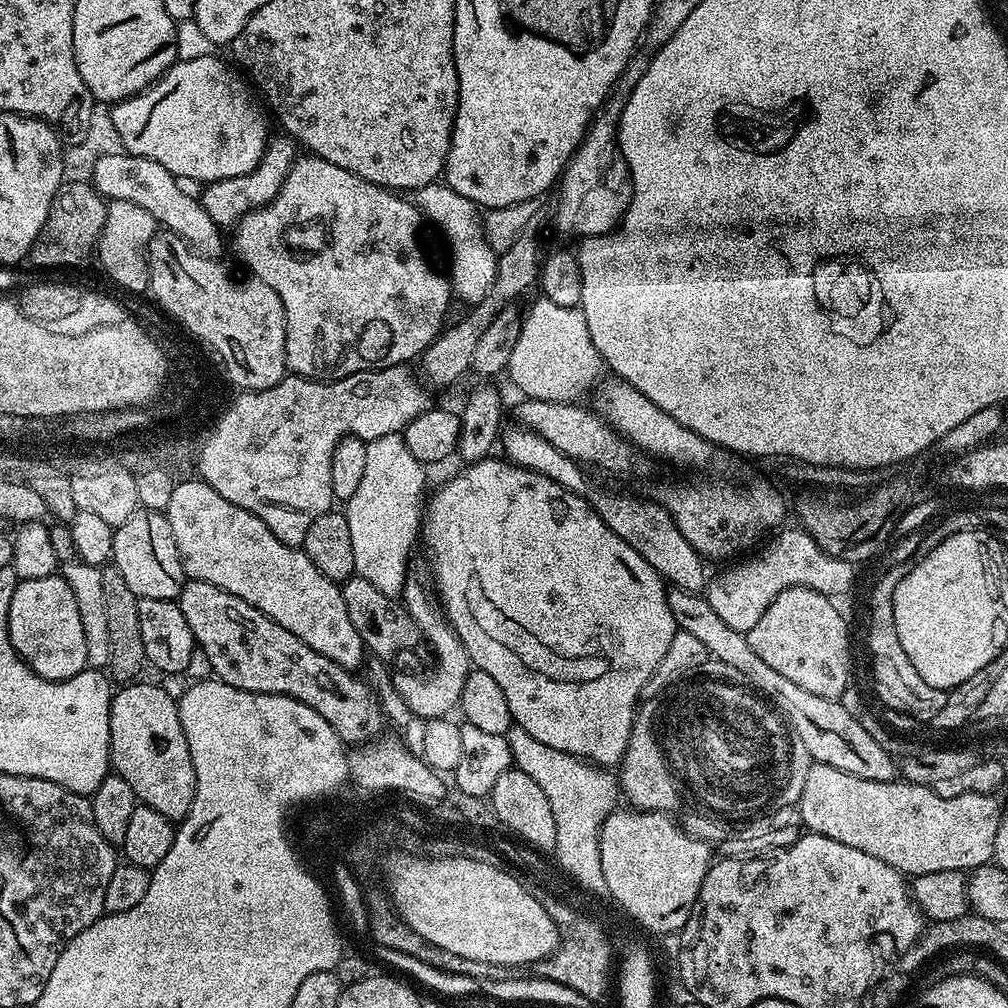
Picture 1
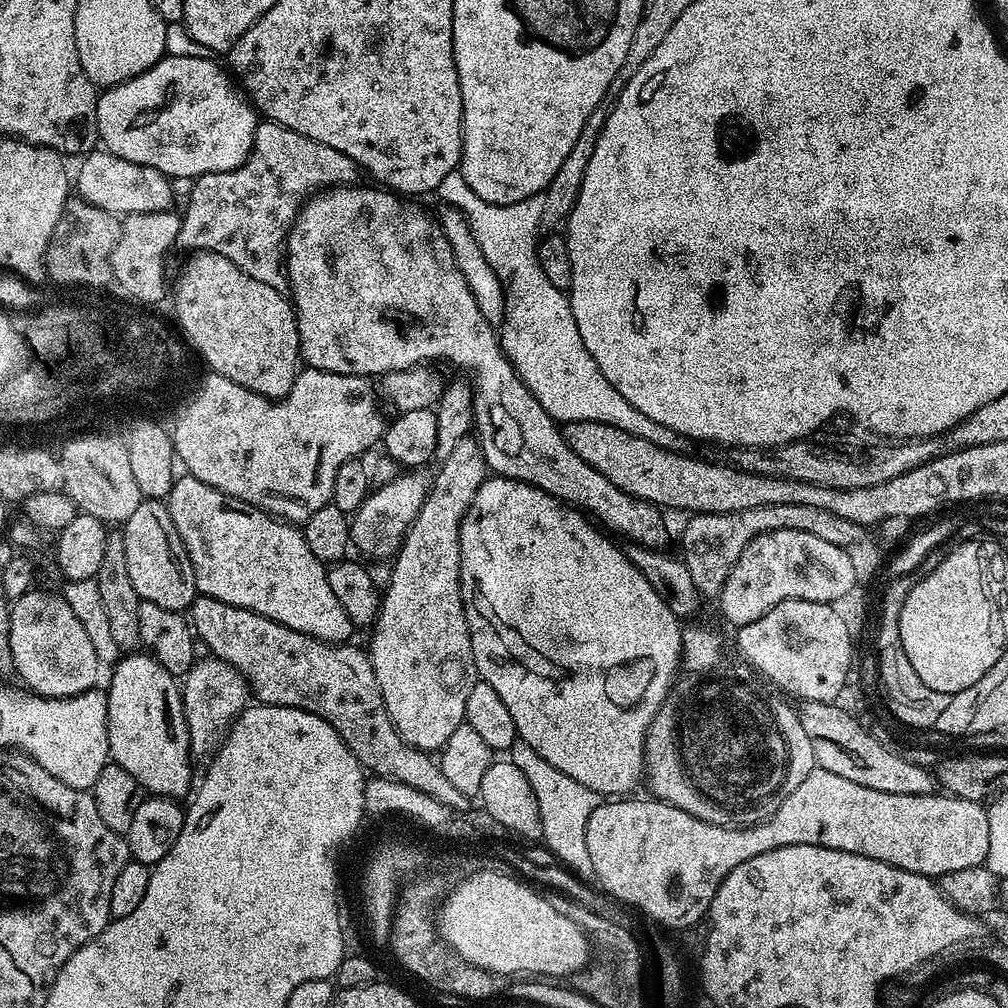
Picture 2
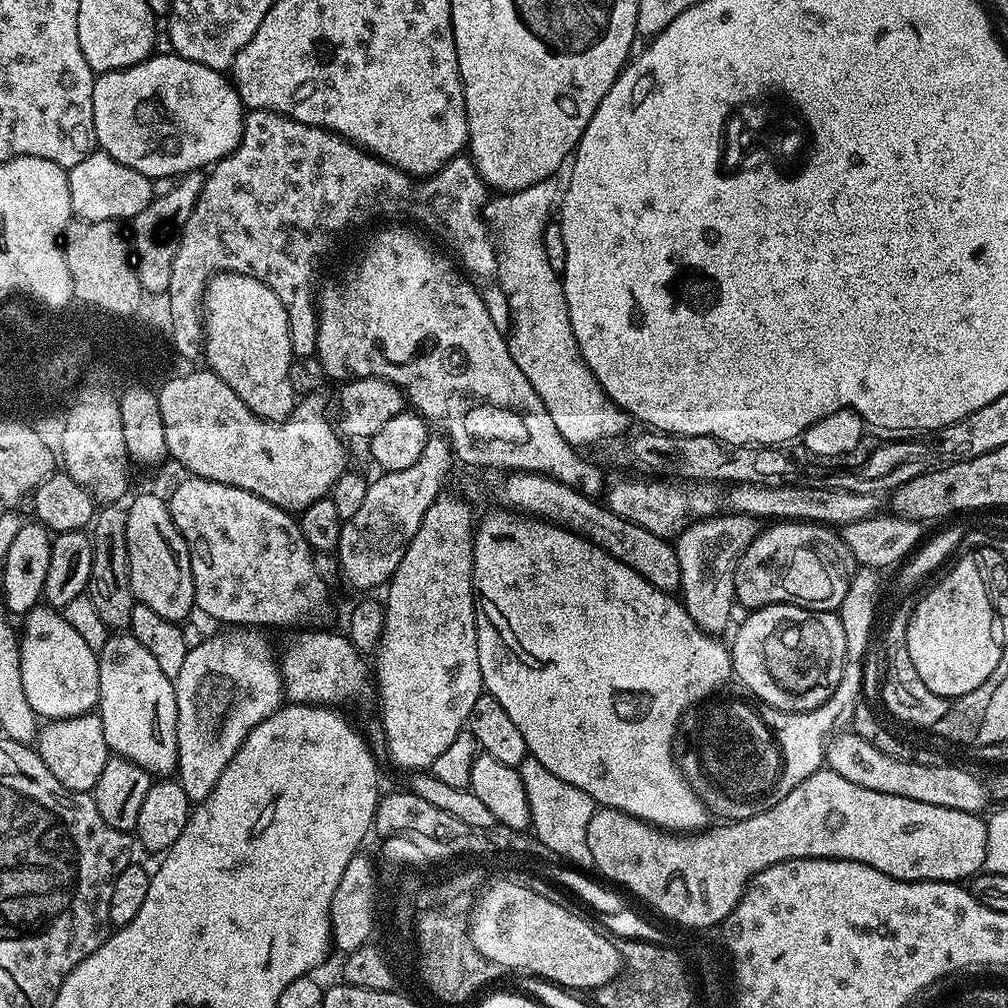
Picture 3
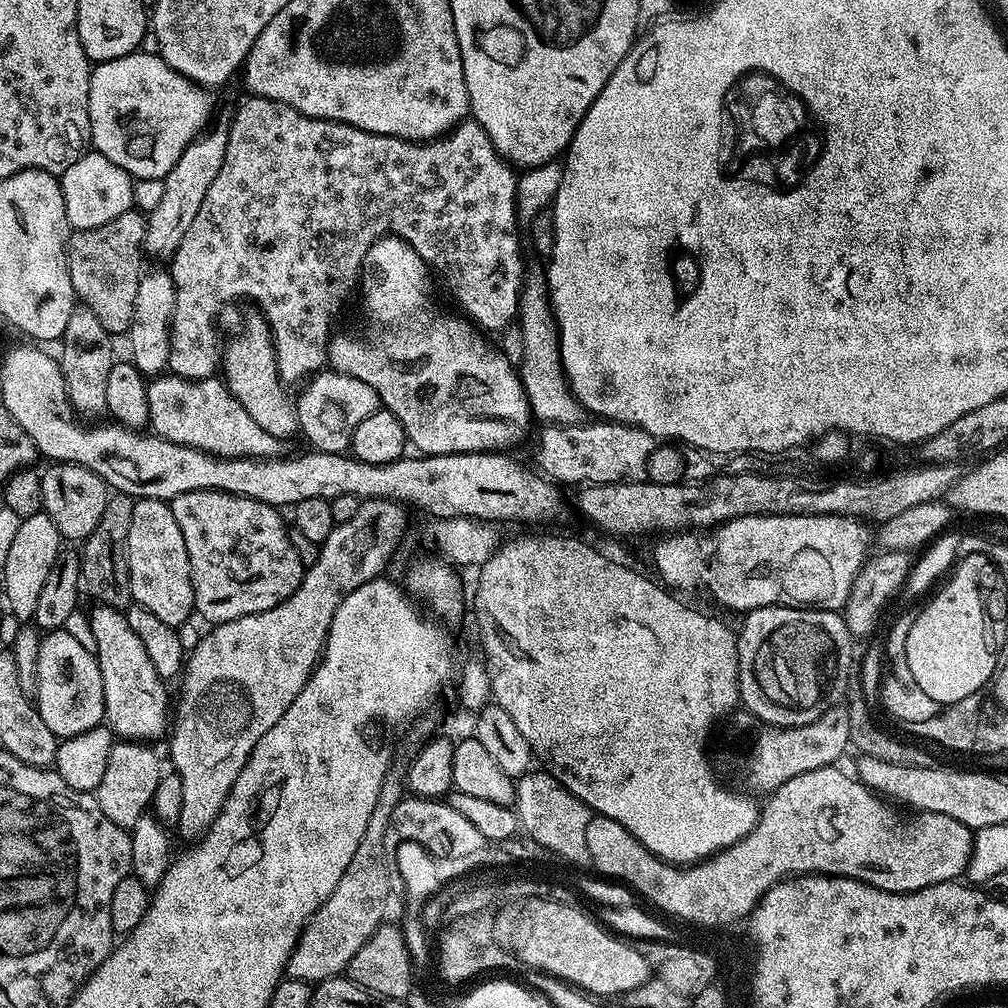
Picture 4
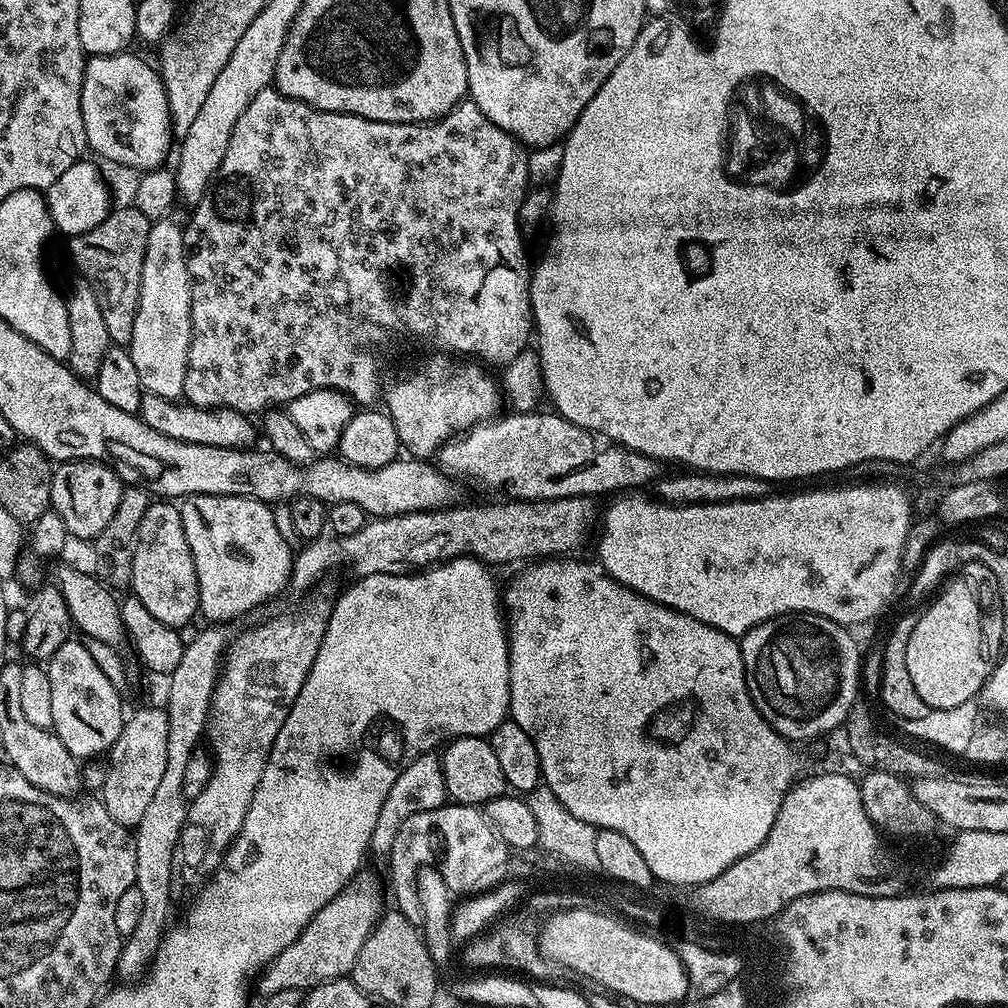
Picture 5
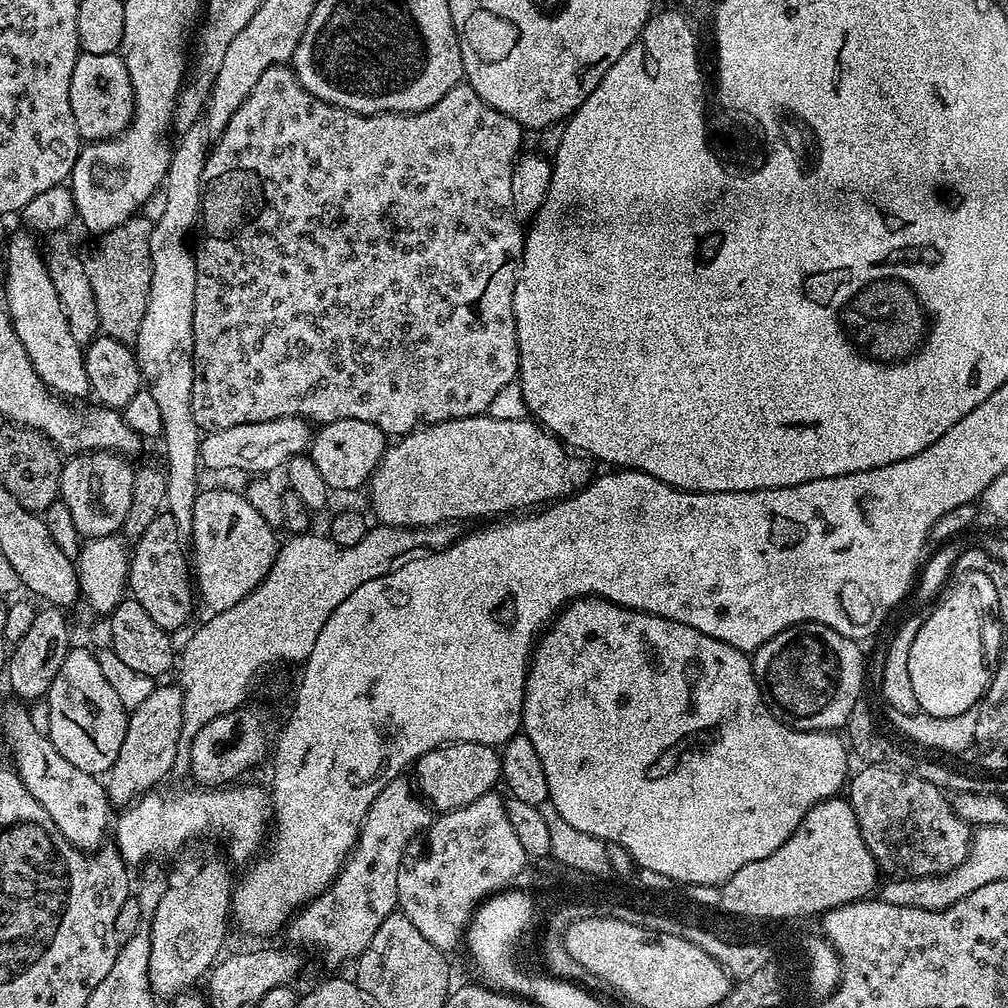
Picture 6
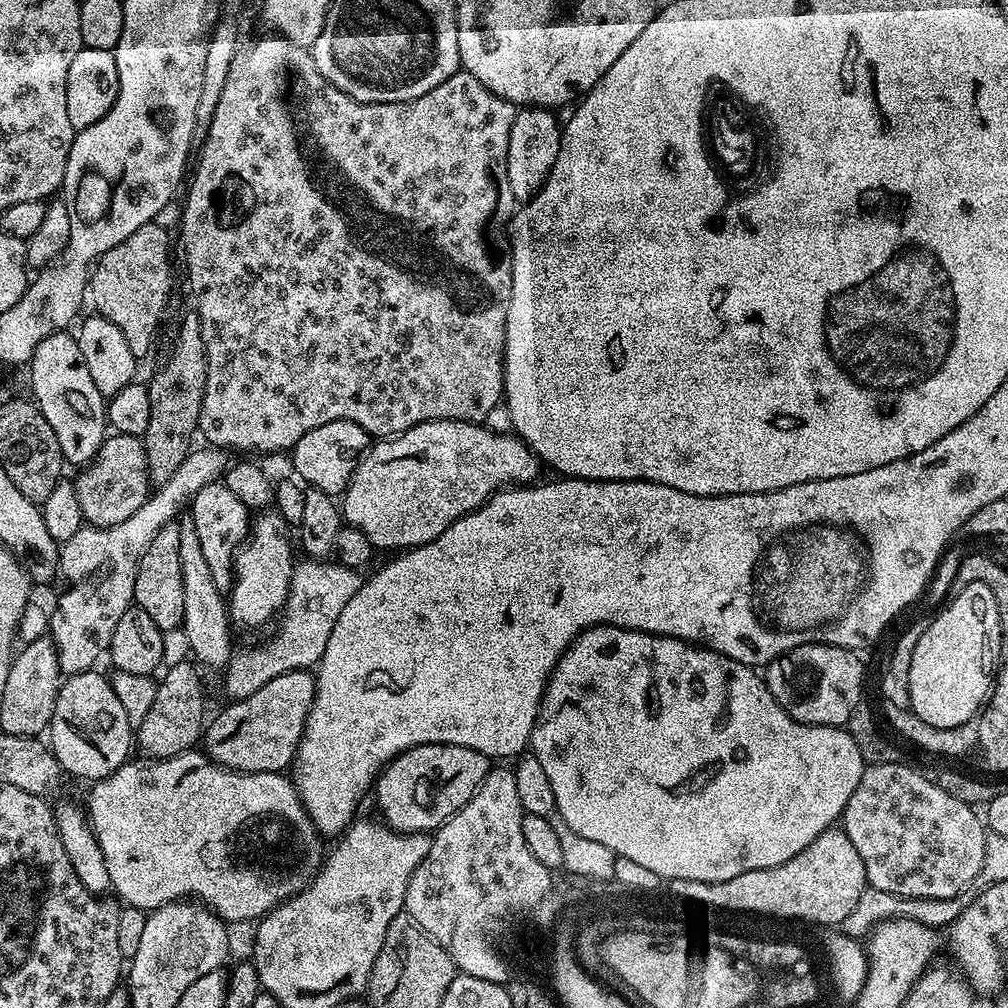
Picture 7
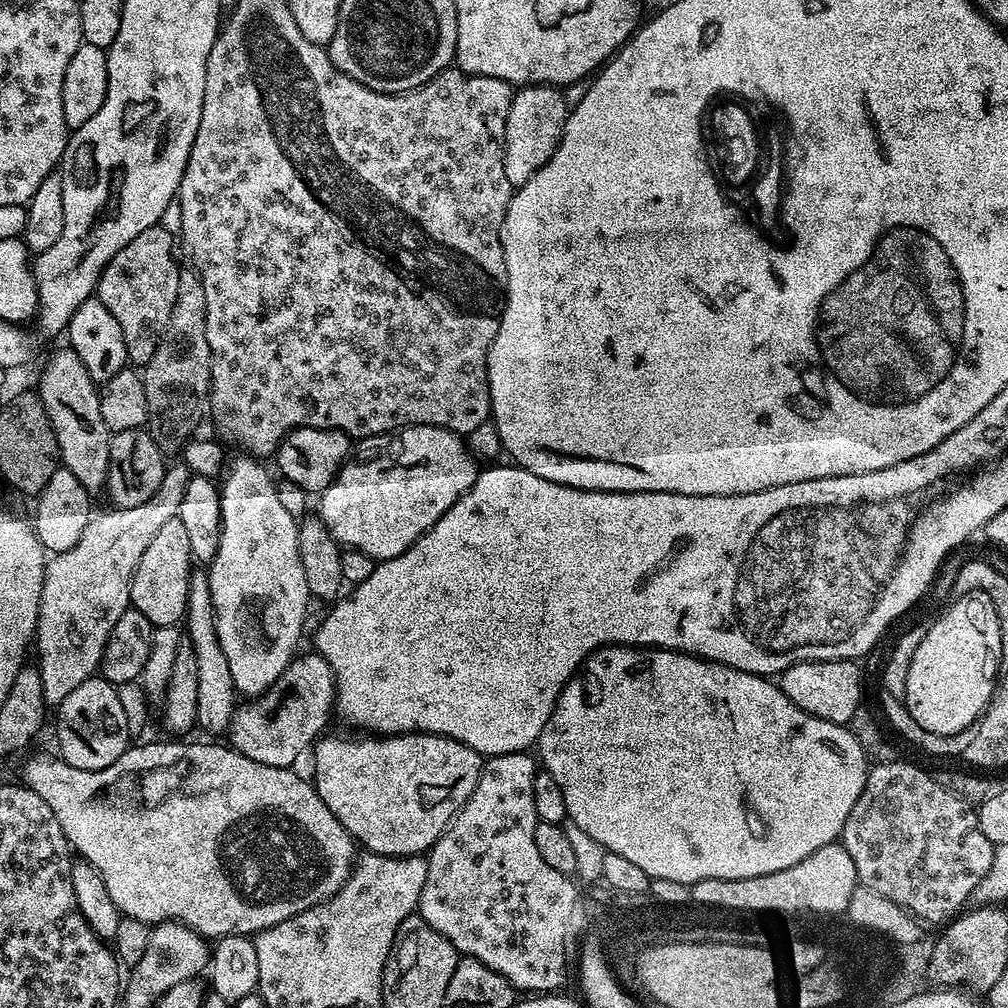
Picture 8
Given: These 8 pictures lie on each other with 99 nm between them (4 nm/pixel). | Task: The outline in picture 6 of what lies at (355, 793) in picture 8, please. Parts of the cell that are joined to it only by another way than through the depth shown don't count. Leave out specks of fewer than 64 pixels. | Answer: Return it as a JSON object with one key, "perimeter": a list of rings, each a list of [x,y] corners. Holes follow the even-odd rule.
{"perimeter":[[[446,744],[442,748],[435,748],[416,761],[415,772],[415,787],[437,813],[461,808],[482,798],[502,780],[500,752],[491,744]]]}

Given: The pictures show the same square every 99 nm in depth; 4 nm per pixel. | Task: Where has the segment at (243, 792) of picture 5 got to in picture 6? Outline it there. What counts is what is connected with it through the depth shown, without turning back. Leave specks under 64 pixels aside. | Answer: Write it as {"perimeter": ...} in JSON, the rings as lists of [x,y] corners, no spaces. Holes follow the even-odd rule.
{"perimeter":[[[181,855],[173,868],[168,872],[168,889],[162,894],[162,902],[158,902],[158,910],[150,921],[150,986],[152,994],[157,998],[163,996],[179,997],[187,993],[196,979],[203,977],[212,965],[221,959],[225,951],[224,939],[228,936],[230,909],[232,907],[232,889],[234,876],[228,873],[229,865],[216,856],[184,856]]]}

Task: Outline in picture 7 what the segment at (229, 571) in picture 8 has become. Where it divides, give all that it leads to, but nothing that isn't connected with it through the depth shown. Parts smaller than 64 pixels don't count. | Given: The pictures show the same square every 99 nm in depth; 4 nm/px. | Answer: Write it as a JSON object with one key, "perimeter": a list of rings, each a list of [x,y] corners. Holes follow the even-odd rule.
{"perimeter":[[[260,514],[257,516],[260,517],[257,520],[255,517],[247,540],[241,544],[240,550],[236,554],[232,586],[226,596],[231,623],[236,626],[241,624],[244,628],[260,628],[268,619],[271,621],[279,613],[280,609],[284,606],[285,598],[288,596],[288,587],[290,586],[290,578],[292,577],[292,569],[294,567],[292,544],[288,541],[289,529],[284,523],[284,519],[278,514]]]}

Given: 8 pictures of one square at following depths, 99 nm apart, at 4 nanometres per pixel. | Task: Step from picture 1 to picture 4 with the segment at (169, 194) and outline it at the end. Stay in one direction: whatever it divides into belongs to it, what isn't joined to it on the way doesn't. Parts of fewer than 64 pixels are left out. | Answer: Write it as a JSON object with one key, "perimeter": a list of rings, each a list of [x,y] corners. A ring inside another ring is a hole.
{"perimeter":[[[95,150],[85,151],[59,177],[60,189],[66,204],[66,218],[73,229],[97,228],[114,218],[118,214],[133,211],[132,185],[134,180],[121,166],[116,166]]]}

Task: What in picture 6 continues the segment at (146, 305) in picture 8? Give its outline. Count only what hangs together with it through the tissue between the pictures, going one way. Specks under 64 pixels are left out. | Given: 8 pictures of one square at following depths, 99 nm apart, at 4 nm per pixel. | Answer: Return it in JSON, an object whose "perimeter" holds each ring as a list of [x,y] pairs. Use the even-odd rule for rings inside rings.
{"perimeter":[[[144,214],[130,217],[114,226],[109,232],[99,233],[89,252],[83,253],[86,274],[94,290],[94,302],[98,302],[100,332],[129,346],[135,345],[142,318],[146,314],[146,302],[150,298],[150,234],[153,221]]]}

